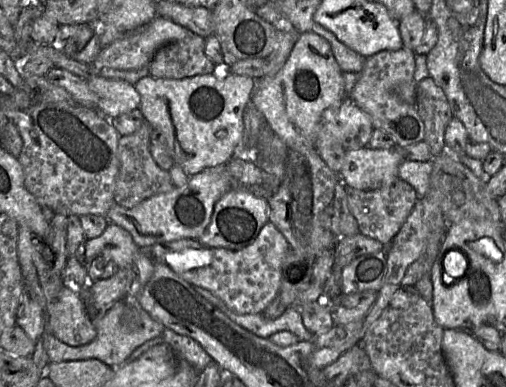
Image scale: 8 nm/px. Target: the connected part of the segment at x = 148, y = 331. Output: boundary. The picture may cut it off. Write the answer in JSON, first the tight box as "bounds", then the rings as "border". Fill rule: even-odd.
{"bounds":[42,300,165,368],"border":[[[120,300],[101,317],[93,320],[93,325],[96,327],[97,336],[89,344],[82,346],[69,346],[52,334],[46,333],[42,337],[42,342],[46,350],[50,363],[59,363],[64,361],[77,361],[87,359],[97,359],[112,368],[118,367],[127,361],[130,354],[145,342],[161,336],[165,327],[158,321],[154,320],[146,311],[141,309],[143,324],[136,331],[125,331],[121,324],[121,315],[124,309],[124,302]]]}

